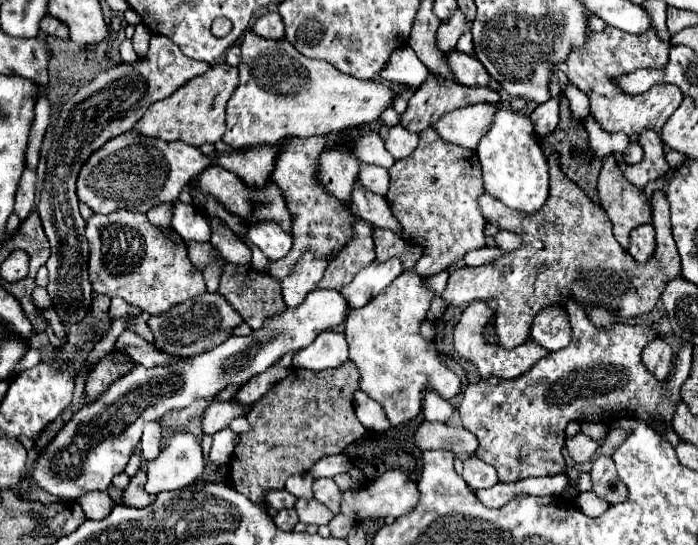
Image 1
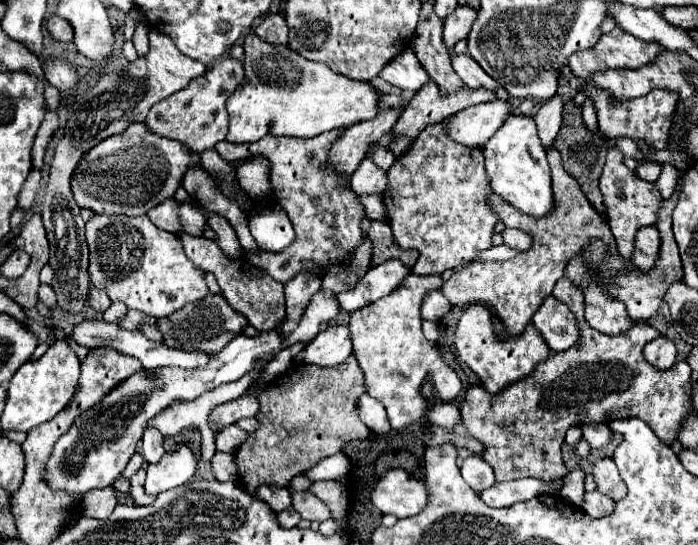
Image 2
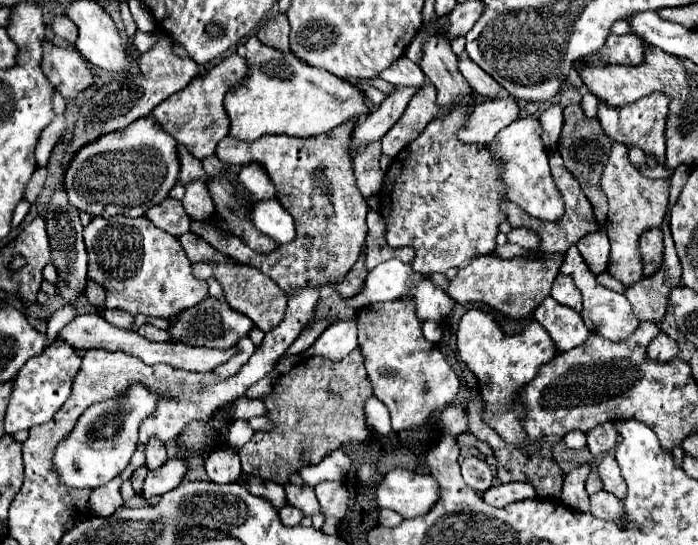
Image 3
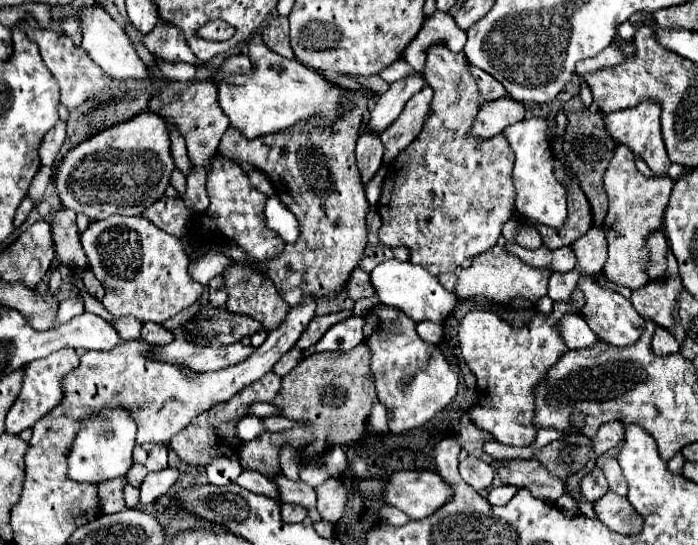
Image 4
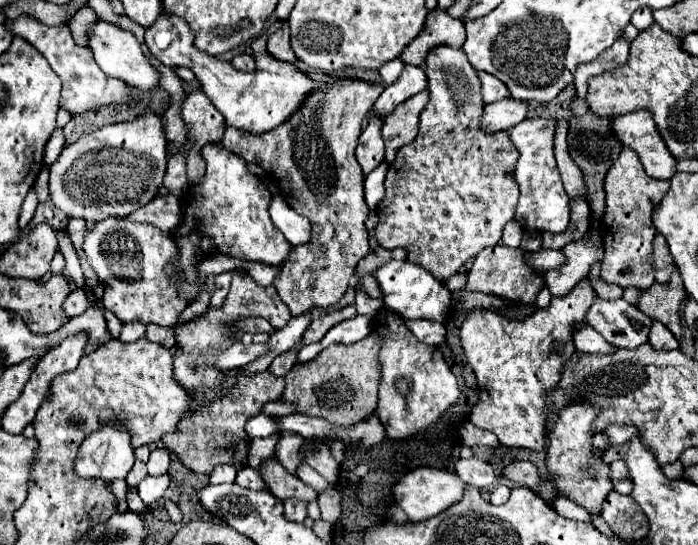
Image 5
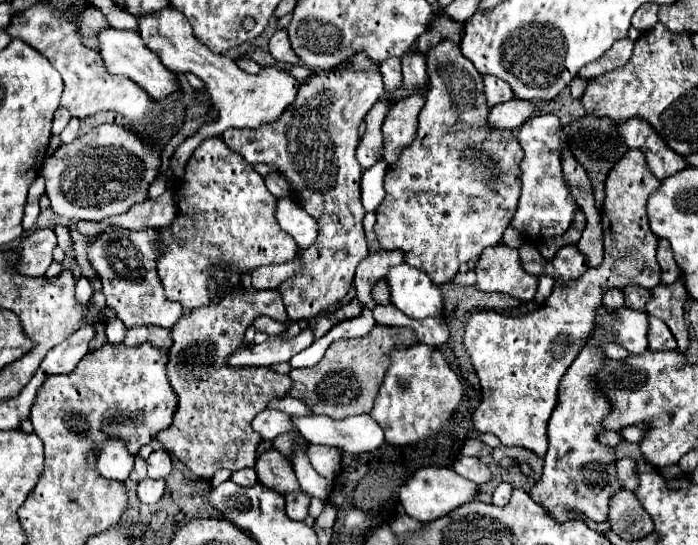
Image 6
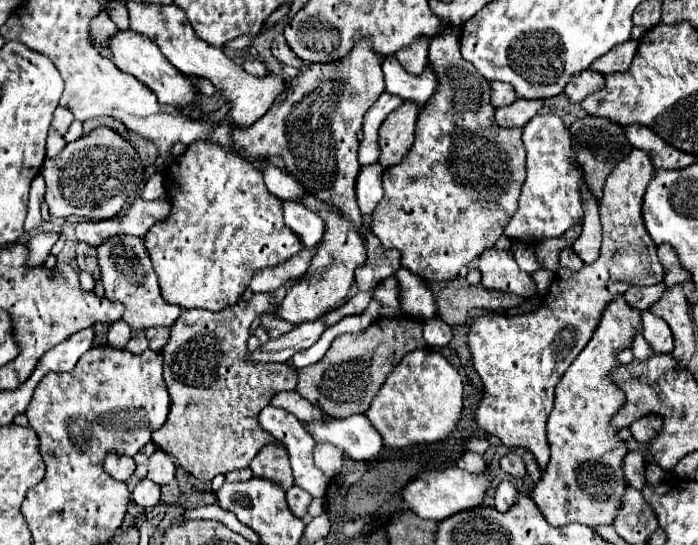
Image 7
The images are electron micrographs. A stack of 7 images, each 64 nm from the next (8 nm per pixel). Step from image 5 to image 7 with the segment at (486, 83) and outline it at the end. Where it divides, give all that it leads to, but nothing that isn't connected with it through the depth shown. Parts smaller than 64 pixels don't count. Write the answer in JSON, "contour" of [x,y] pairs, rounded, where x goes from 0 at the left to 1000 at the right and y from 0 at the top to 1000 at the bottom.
{"contour":[[[705,150],[705,191],[708,194],[725,194],[725,191],[736,191],[742,183],[739,165],[731,154],[722,150]]]}

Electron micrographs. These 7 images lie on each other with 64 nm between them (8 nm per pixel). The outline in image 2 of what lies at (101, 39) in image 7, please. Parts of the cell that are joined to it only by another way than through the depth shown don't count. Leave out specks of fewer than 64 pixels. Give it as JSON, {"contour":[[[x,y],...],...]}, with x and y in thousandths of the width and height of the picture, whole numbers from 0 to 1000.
{"contour":[[[74,29],[74,33],[69,33],[66,48],[69,48],[69,59],[74,62],[74,70],[80,70],[86,77],[103,77],[106,59],[103,59],[103,48],[97,44],[97,37]]]}

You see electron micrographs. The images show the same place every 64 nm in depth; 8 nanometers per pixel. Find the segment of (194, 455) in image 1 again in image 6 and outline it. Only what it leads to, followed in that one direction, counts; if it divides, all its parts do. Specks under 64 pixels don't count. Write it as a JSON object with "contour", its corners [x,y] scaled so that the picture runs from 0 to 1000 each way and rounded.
{"contour":[[[218,877],[198,884],[198,899],[195,899],[198,917],[203,925],[223,925],[235,906],[235,892],[238,892],[235,881],[218,881]]]}

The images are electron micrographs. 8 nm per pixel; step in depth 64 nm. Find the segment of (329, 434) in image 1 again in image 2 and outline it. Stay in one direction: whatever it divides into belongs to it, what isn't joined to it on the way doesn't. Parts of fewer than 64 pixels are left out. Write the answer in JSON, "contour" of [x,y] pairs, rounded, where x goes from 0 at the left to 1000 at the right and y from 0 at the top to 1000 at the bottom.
{"contour":[[[507,650],[484,672],[453,672],[453,668],[421,668],[404,690],[398,690],[384,712],[370,723],[372,756],[367,760],[372,785],[355,800],[355,807],[338,826],[341,873],[352,903],[364,906],[372,888],[413,892],[424,870],[436,870],[453,855],[461,840],[484,833],[501,807],[521,807],[530,789],[513,763],[513,730],[524,723],[521,683],[513,672]]]}

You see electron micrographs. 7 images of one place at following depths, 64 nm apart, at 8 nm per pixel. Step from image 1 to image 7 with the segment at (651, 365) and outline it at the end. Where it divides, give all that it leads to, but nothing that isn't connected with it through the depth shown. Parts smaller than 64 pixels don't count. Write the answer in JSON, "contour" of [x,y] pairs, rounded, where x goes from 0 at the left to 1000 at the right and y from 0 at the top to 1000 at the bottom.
{"contour":[[[931,569],[920,572],[923,591],[923,620],[940,648],[961,648],[966,642],[966,624],[957,594],[937,580]]]}

